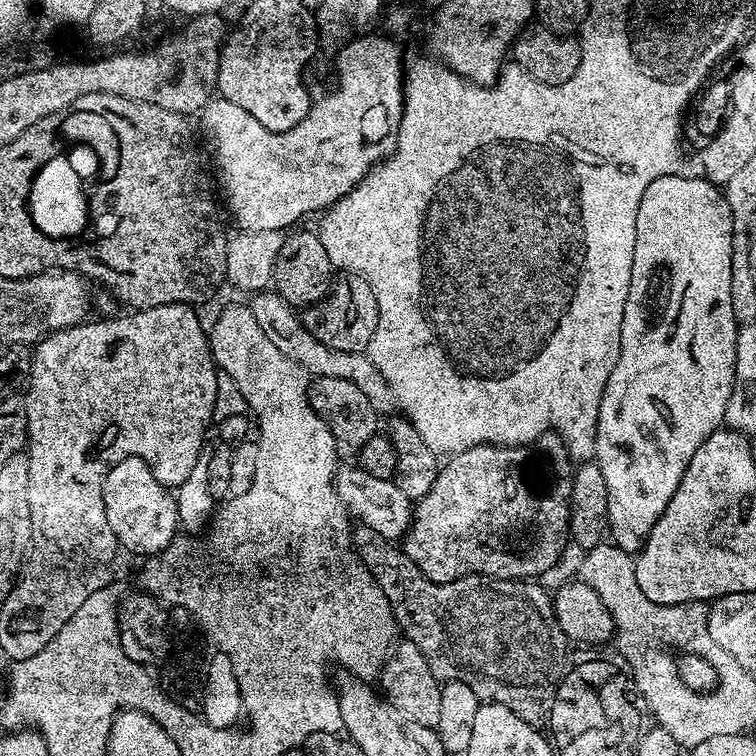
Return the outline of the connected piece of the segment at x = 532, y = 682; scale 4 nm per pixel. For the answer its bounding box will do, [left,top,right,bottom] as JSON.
[352,524,566,725]

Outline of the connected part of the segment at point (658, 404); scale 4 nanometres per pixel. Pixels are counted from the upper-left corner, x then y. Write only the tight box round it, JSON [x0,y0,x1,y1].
[594,175,738,554]

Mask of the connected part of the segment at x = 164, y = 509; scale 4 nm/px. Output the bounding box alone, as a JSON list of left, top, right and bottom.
[102,458,179,558]

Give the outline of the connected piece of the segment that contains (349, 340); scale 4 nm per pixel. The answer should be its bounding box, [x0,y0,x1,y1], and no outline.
[302,274,378,352]

